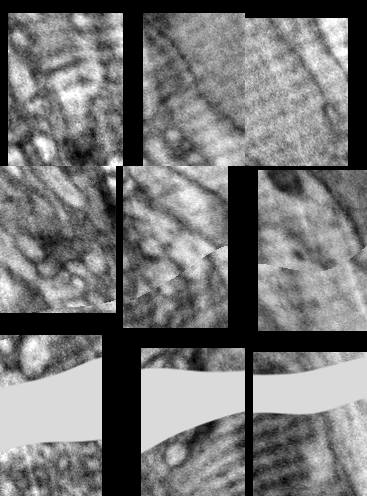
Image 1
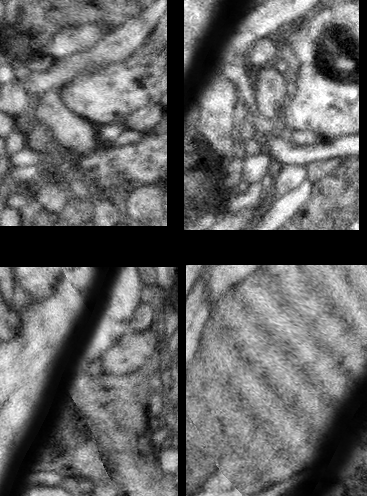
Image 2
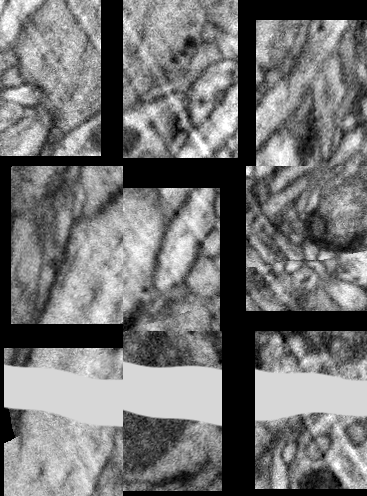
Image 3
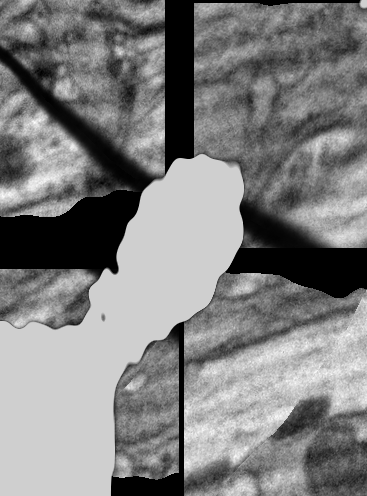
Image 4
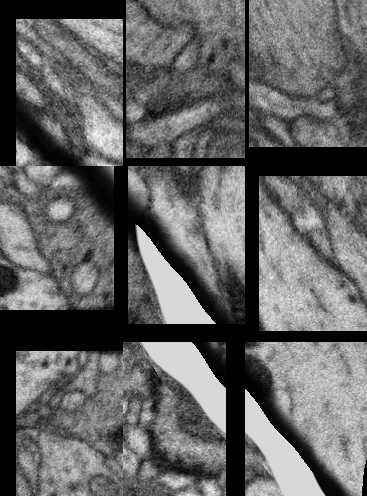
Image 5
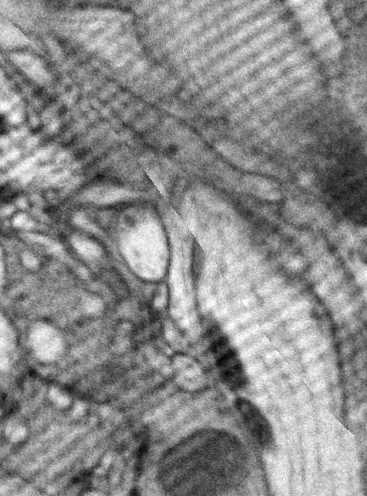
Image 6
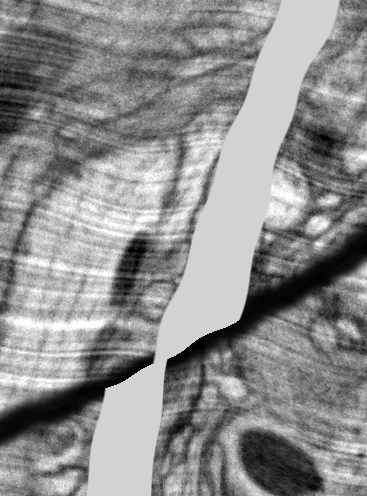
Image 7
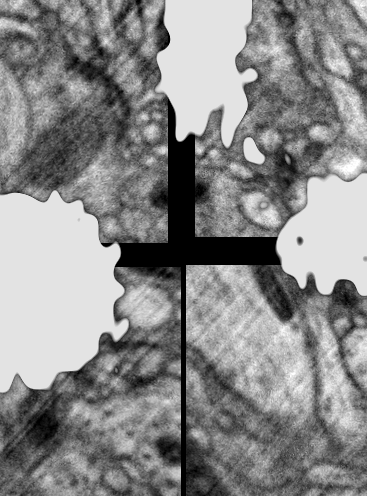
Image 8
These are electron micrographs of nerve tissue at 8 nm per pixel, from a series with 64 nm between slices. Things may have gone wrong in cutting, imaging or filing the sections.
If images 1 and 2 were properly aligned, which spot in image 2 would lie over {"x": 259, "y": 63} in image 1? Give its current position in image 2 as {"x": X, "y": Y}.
{"x": 243, "y": 362}

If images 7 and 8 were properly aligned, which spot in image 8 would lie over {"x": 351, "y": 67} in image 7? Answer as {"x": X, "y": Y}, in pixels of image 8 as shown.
{"x": 74, "y": 495}

